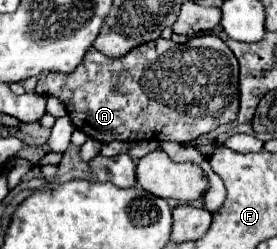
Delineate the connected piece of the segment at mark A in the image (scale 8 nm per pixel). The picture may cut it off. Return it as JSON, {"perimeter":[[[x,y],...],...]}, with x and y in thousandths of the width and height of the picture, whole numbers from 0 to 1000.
{"perimeter":[[[729,137],[729,145],[700,145],[686,153],[671,177],[635,177],[628,161],[549,161],[527,177],[505,177],[505,193],[477,193],[462,217],[433,225],[433,233],[397,233],[368,209],[347,209],[339,193],[325,193],[318,225],[303,225],[303,249],[253,297],[224,297],[224,289],[181,289],[159,313],[137,321],[130,345],[130,378],[195,378],[209,386],[245,442],[245,466],[260,482],[260,498],[296,522],[310,546],[354,562],[354,570],[412,570],[412,562],[440,562],[440,570],[505,570],[505,562],[606,562],[606,570],[686,570],[708,562],[715,546],[736,546],[765,522],[780,522],[801,498],[845,490],[852,482],[852,450],[859,450],[859,241],[838,217],[838,201],[780,145],[780,137]]]}

